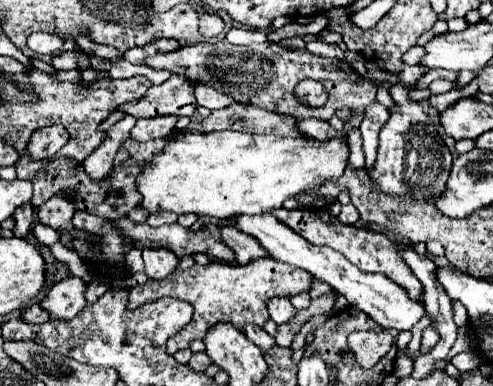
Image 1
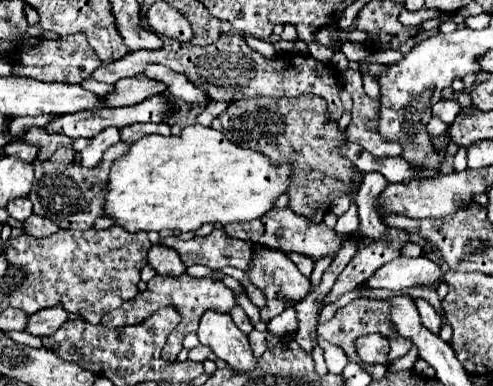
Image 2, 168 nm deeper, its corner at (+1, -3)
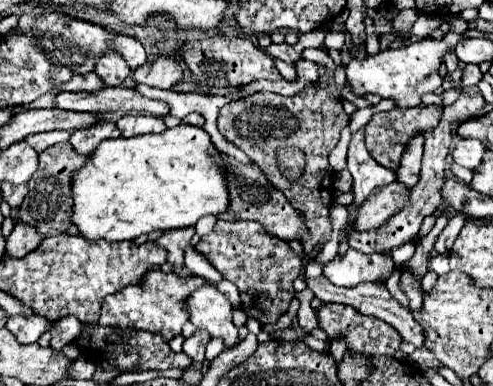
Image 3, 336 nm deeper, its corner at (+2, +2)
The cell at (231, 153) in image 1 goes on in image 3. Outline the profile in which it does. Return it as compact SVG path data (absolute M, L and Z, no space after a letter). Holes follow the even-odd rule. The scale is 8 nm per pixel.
M179 123L163 133L147 133L131 139L105 139L99 143L87 165L83 165L73 183L73 225L77 225L83 237L125 241L137 239L151 231L171 231L193 227L205 215L221 215L229 209L229 183L227 169L221 151L213 145L209 133L203 127Z

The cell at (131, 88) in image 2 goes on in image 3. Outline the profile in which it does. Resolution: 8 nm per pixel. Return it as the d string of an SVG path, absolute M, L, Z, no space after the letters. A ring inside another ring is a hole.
M157 57L157 61L151 65L143 65L135 69L133 81L135 83L145 83L149 87L159 87L159 89L171 89L175 83L179 83L183 77L183 69L175 59L165 59Z

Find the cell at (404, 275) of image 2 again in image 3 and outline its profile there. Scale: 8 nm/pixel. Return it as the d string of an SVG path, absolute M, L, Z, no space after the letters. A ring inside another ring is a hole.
M349 249L343 257L335 257L325 265L323 275L339 287L357 287L367 281L387 281L395 271L391 255L363 255Z

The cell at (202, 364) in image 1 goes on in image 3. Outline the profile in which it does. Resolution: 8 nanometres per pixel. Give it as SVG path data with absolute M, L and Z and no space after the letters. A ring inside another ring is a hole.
M195 331L189 339L185 339L183 343L183 351L193 359L193 361L203 361L205 359L205 345L211 337L207 335L207 331Z

